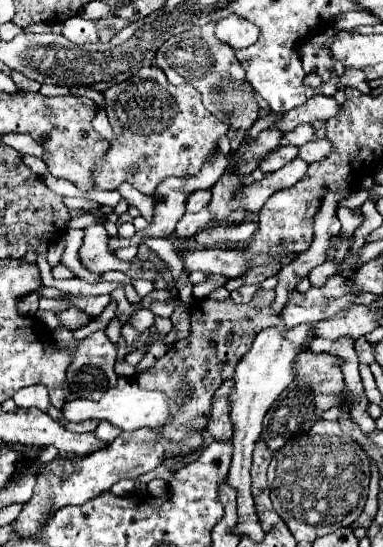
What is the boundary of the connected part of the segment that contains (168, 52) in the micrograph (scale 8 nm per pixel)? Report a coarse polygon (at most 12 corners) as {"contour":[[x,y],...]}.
{"contour":[[215,22],[169,38],[157,66],[229,118],[231,150],[259,118],[257,94]]}

